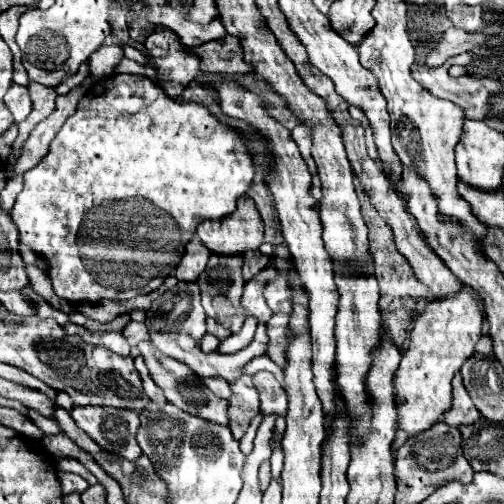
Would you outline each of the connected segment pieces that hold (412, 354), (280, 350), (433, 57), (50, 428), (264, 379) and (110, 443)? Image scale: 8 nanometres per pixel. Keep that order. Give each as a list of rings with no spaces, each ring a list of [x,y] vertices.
[[[464,285],[464,293],[448,297],[448,301],[428,303],[424,313],[414,319],[408,351],[394,373],[394,403],[398,411],[396,425],[408,437],[430,429],[440,415],[452,407],[450,381],[462,363],[474,353],[474,347],[482,337],[482,325],[484,313],[480,309],[480,297],[476,297],[476,291],[468,285]]]
[[[276,313],[272,315],[272,319],[266,323],[266,333],[268,333],[268,347],[266,347],[266,355],[284,369],[286,365],[286,357],[284,357],[284,349],[288,343],[288,335],[286,335],[286,327],[288,327],[288,317],[284,313]]]
[[[450,27],[442,39],[438,41],[438,45],[434,47],[434,51],[430,51],[426,55],[426,65],[428,67],[440,67],[448,57],[454,57],[458,53],[464,53],[468,51],[468,41],[472,41],[472,37],[480,37],[484,29],[480,31],[474,31],[474,33],[466,33],[462,29],[456,29],[456,27]]]
[[[30,409],[30,417],[36,421],[36,425],[46,433],[46,435],[56,435],[56,433],[62,433],[62,429],[60,429],[60,425],[56,423],[56,421],[50,421],[50,419],[46,419],[46,417],[42,417],[42,415],[38,415],[36,411],[32,411]]]
[[[260,371],[252,377],[252,383],[260,395],[260,411],[262,415],[286,415],[286,393],[276,377],[268,371]]]
[[[76,407],[72,419],[88,433],[104,451],[120,455],[126,461],[136,461],[142,449],[136,441],[140,419],[134,411],[112,407]]]

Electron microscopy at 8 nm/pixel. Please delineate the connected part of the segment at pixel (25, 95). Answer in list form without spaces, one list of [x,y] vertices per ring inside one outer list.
[[[16,83],[4,95],[4,103],[10,109],[10,113],[14,115],[16,123],[24,121],[28,117],[28,113],[32,111],[32,101],[30,101],[28,89],[22,87],[22,85],[16,85]]]

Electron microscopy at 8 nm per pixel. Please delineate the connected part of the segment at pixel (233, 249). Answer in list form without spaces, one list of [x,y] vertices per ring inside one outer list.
[[[250,197],[238,209],[218,221],[202,221],[196,229],[202,243],[216,255],[244,255],[264,241],[264,223]]]

